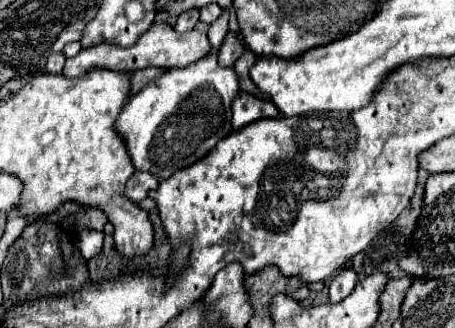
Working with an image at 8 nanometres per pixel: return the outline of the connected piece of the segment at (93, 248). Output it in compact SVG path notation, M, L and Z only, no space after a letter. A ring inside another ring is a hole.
M85 228L85 230L79 234L77 248L81 250L81 254L83 254L87 260L93 258L95 254L99 254L99 252L101 252L101 246L103 246L103 232Z

